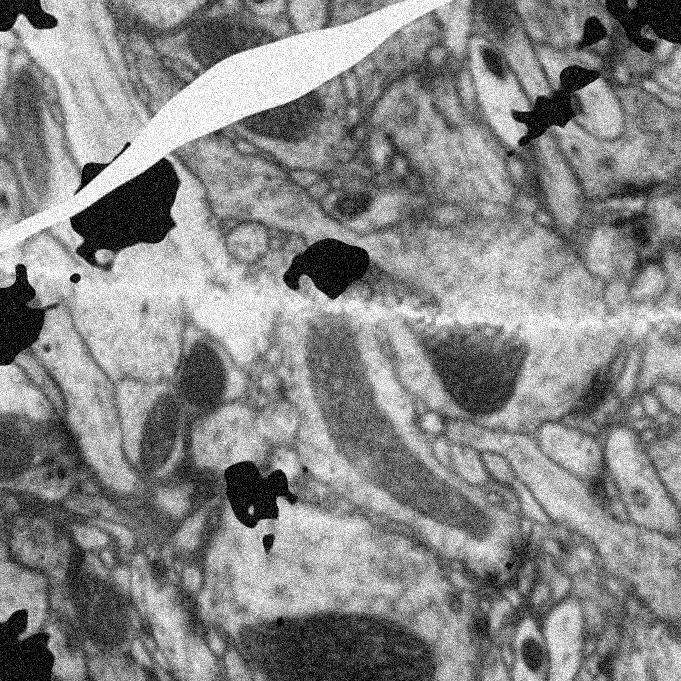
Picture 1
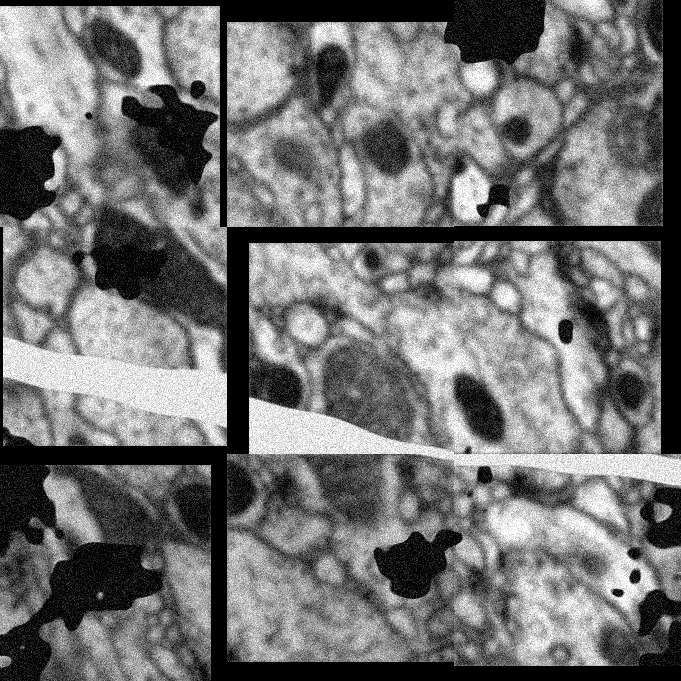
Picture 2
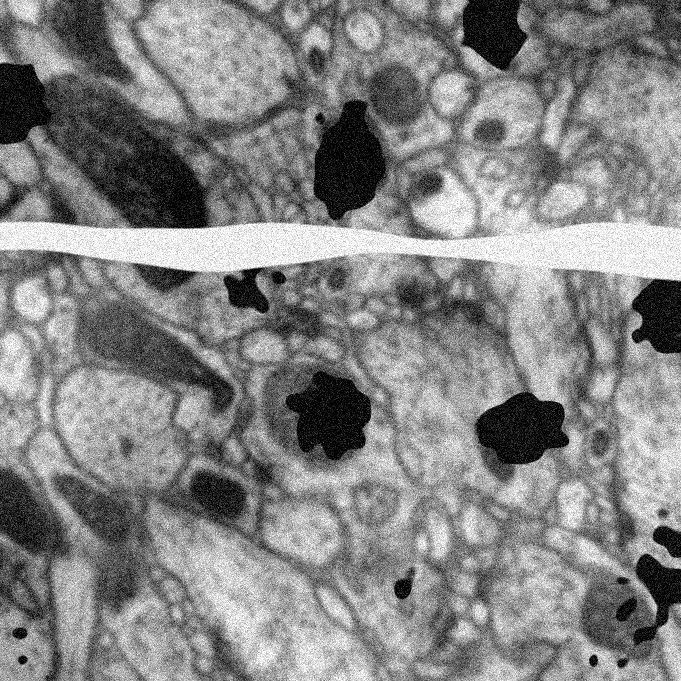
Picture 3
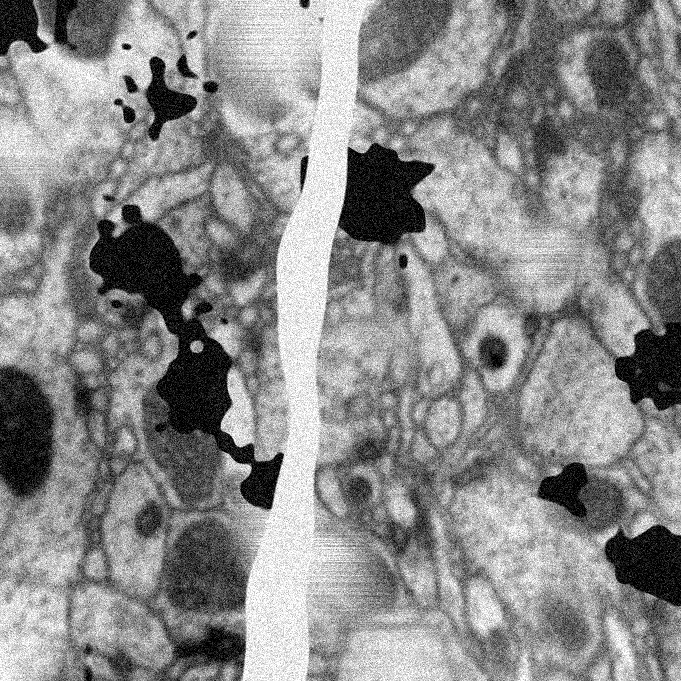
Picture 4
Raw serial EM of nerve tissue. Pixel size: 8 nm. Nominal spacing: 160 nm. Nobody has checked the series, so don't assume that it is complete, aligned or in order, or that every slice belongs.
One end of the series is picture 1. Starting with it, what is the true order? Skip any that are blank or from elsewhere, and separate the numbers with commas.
1, 2, 3, 4

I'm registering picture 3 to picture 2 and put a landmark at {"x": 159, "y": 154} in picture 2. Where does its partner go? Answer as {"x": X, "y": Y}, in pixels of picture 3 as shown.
{"x": 146, "y": 172}

